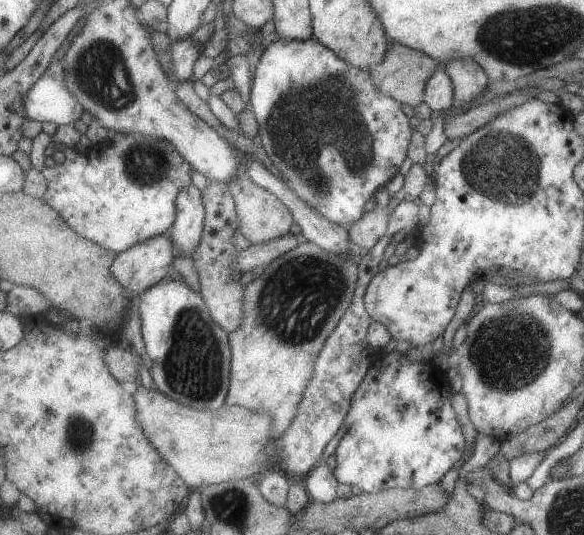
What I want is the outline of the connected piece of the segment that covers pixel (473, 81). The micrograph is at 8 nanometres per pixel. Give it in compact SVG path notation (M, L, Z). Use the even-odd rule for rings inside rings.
M450 60L446 67L455 83L455 105L471 101L485 90L489 79L475 61Z

